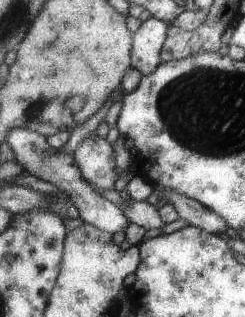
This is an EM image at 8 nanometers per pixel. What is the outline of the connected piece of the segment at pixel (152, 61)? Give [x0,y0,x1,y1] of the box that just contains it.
[132,16,167,76]

